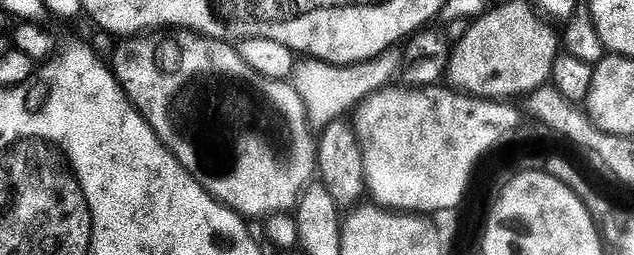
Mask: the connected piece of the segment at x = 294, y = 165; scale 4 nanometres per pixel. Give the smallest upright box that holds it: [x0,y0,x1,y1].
[113,34,318,218]

